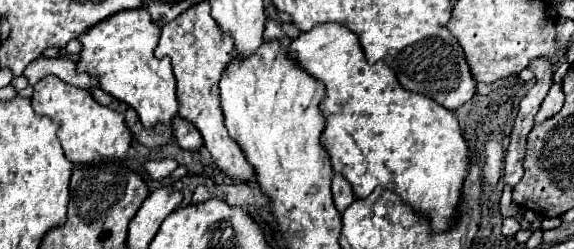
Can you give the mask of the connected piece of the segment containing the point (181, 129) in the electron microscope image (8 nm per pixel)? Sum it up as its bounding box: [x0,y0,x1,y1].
[172,114,202,150]

